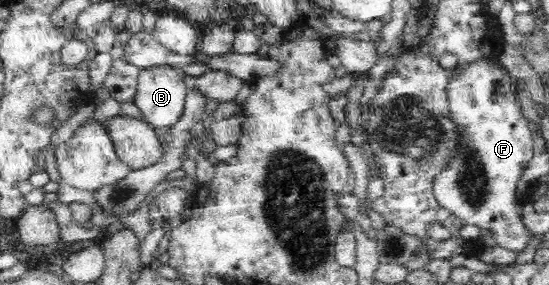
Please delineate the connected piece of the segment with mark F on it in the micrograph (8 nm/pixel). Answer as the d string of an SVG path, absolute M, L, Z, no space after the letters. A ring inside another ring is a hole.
M486 62L474 63L472 66L466 67L465 69L458 68L449 84L448 92L454 121L456 124L460 124L459 131L464 132L464 144L460 144L459 151L456 151L455 158L451 160L452 168L448 168L446 172L440 174L440 176L436 178L436 199L438 199L442 207L446 208L450 213L462 220L464 225L477 225L482 230L489 229L493 231L493 243L510 252L520 253L528 245L529 232L523 225L521 207L517 207L515 185L520 179L520 174L524 171L525 165L528 164L530 149L532 148L532 143L530 142L532 140L532 135L528 134L528 123L524 122L524 119L521 118L523 115L522 111L520 111L521 107L519 101L514 99L514 95L512 95L512 91L510 91L510 81L502 75L500 67L492 67L492 63Z

